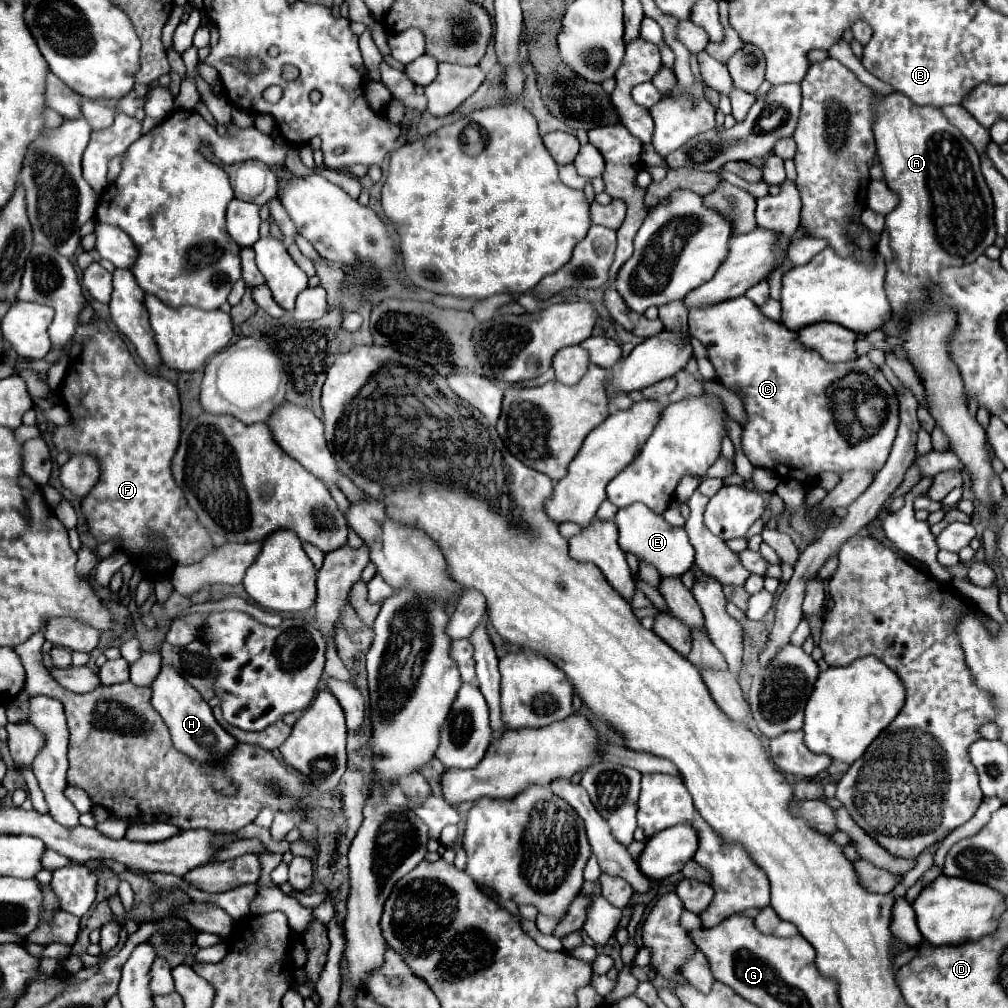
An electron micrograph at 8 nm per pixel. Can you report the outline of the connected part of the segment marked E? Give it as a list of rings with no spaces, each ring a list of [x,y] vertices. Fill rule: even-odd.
[[[642,503],[618,509],[614,523],[618,527],[618,545],[624,553],[634,553],[638,561],[644,561],[658,569],[662,577],[680,577],[694,565],[694,547],[682,527],[670,525],[662,515],[656,515]]]

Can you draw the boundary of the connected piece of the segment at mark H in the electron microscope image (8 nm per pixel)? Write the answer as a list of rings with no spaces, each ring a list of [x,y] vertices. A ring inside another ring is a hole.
[[[162,665],[156,679],[150,683],[150,689],[152,707],[160,713],[160,717],[168,725],[172,741],[178,751],[182,751],[184,755],[198,763],[220,761],[232,751],[236,739],[218,725],[218,721],[212,715],[212,707],[202,699],[202,695],[198,695],[198,691],[194,691],[194,687],[190,687],[190,683],[186,683],[186,679],[182,679],[182,675],[178,675],[178,671],[174,671],[174,667]]]

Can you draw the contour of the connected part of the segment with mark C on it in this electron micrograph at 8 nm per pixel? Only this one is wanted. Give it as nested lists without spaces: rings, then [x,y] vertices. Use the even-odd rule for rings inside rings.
[[[748,297],[730,299],[726,303],[718,303],[708,309],[694,309],[688,313],[688,331],[692,337],[696,337],[708,351],[708,359],[714,365],[716,381],[726,387],[728,391],[736,393],[746,409],[746,423],[742,425],[742,449],[750,463],[754,467],[770,469],[786,479],[796,479],[807,485],[816,481],[820,473],[836,473],[838,475],[854,469],[866,469],[866,471],[880,471],[880,467],[886,463],[888,457],[866,457],[866,453],[890,453],[892,441],[896,437],[898,429],[898,401],[896,393],[890,387],[890,383],[884,379],[884,401],[886,407],[882,409],[882,421],[872,435],[862,435],[858,441],[848,441],[838,429],[836,429],[836,417],[832,411],[830,419],[830,385],[834,387],[836,381],[844,379],[850,371],[848,363],[828,363],[824,361],[814,349],[806,349],[794,331],[788,331],[782,323],[772,321],[764,317],[758,307]]]

